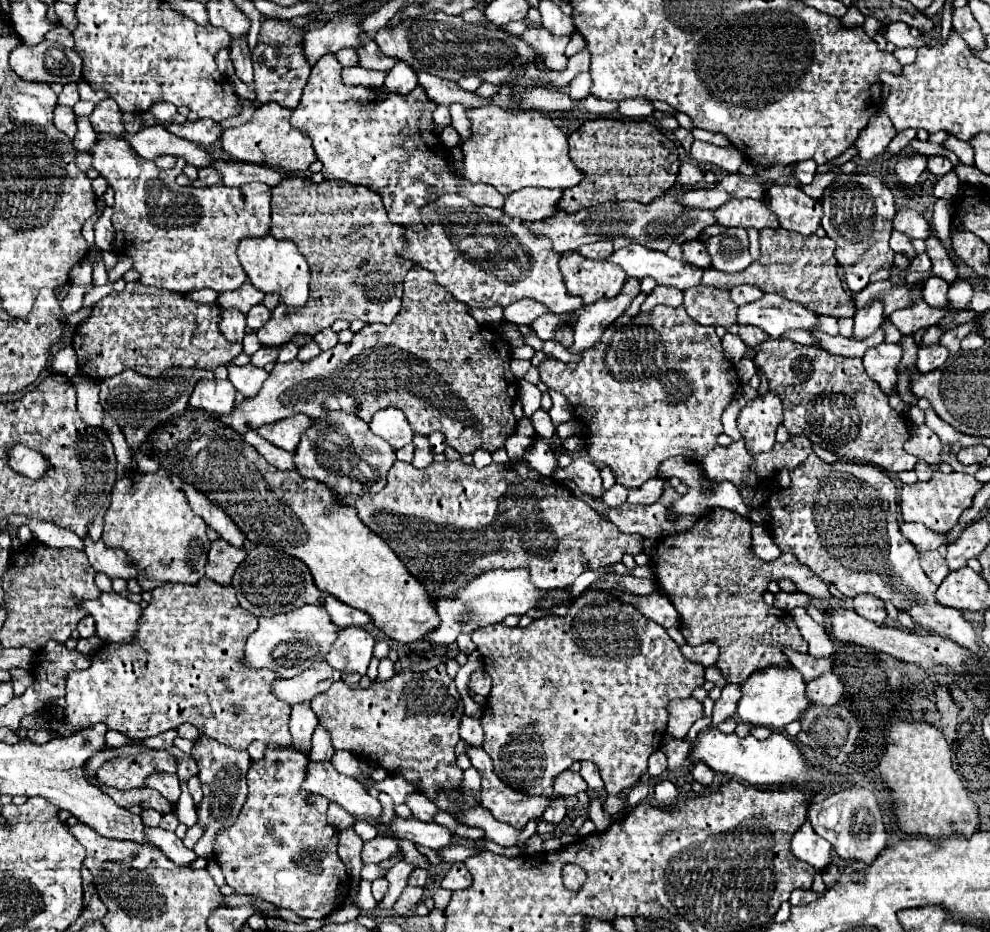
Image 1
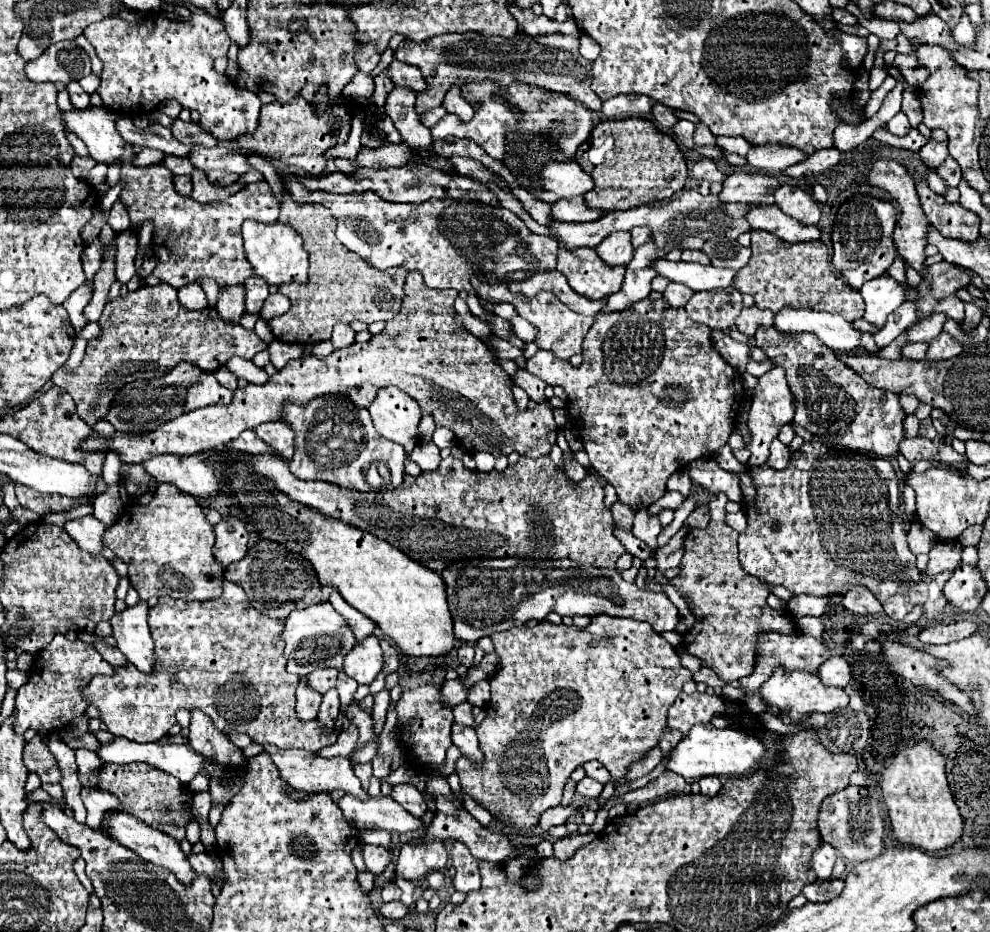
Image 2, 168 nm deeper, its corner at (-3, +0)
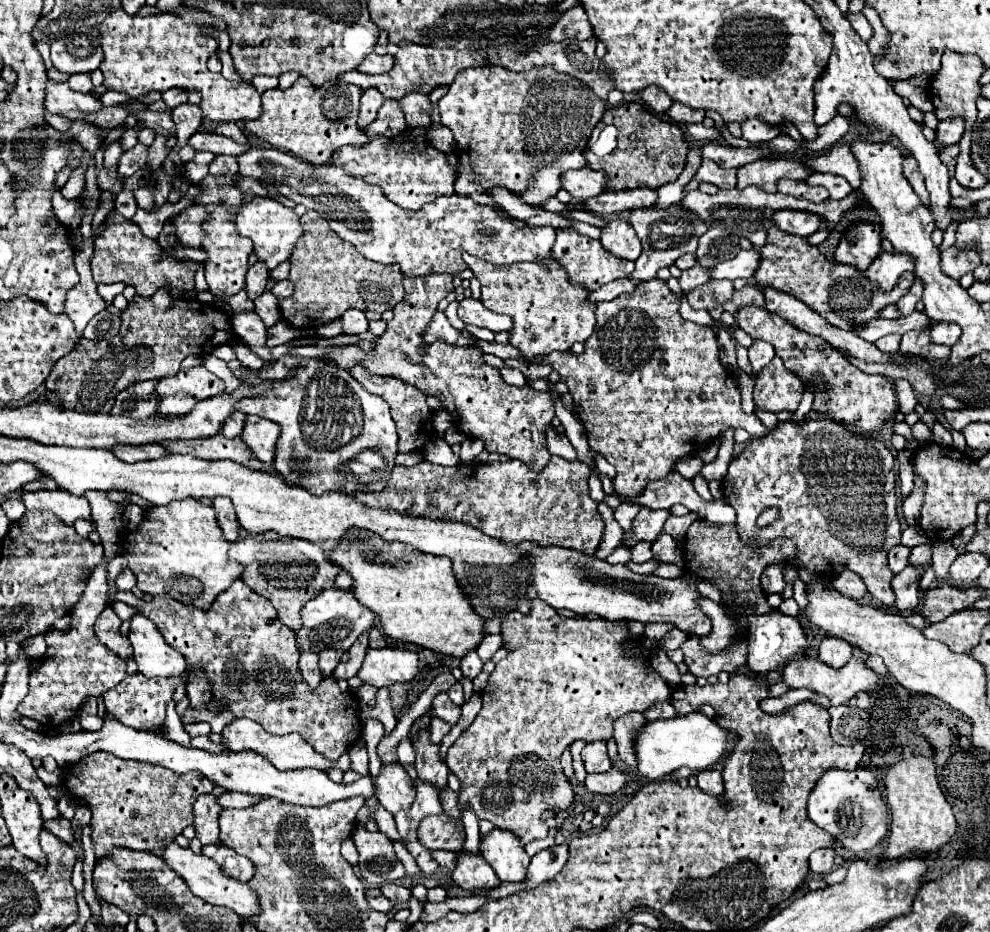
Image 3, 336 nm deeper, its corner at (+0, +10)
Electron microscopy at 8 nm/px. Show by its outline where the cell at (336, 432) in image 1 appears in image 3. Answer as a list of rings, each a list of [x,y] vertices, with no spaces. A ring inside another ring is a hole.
[[[281,356],[261,374],[241,374],[241,384],[263,384],[275,378],[271,388],[257,398],[243,398],[235,404],[235,410],[243,414],[257,414],[281,426],[279,444],[275,444],[275,470],[291,486],[307,488],[311,494],[323,492],[377,492],[383,490],[397,456],[397,432],[387,402],[369,394],[359,382],[343,368],[327,364],[323,358]],[[295,374],[295,376],[281,376]],[[317,438],[317,440],[313,440]],[[365,450],[375,452],[367,456]],[[373,460],[375,466],[367,474],[367,480],[353,478],[349,474],[351,462]]]

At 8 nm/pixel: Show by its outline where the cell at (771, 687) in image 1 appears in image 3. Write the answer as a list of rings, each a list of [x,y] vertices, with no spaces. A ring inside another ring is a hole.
[[[855,656],[845,664],[845,668],[831,668],[829,664],[823,664],[817,658],[799,658],[799,660],[793,660],[785,666],[783,680],[791,688],[809,688],[813,692],[819,692],[819,694],[827,696],[831,700],[831,706],[847,704],[859,692],[873,694],[879,686],[879,674],[875,674],[871,668],[865,666],[865,662],[861,658],[855,658]]]

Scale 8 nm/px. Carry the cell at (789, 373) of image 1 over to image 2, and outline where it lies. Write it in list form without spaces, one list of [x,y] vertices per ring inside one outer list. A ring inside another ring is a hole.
[[[758,328],[754,344],[762,348],[776,366],[786,370],[786,380],[796,406],[794,424],[812,432],[812,436],[826,446],[860,450],[888,460],[900,456],[898,444],[904,440],[902,422],[906,412],[898,404],[898,394],[870,386],[860,374],[838,360],[828,346],[822,346],[814,334],[790,338],[788,334],[778,334],[774,328]]]

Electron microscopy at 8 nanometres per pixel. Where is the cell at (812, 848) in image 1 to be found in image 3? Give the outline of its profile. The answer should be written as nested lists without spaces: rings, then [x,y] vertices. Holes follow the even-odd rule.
[[[821,848],[821,850],[815,850],[811,856],[809,856],[809,868],[815,872],[815,874],[829,874],[833,870],[833,858],[835,858],[835,852],[831,848]]]

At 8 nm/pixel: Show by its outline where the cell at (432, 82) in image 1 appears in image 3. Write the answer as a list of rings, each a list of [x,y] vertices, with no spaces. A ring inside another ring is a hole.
[[[369,54],[363,60],[363,64],[359,64],[359,72],[363,72],[363,74],[385,74],[385,72],[391,70],[391,66],[393,66],[393,56]]]

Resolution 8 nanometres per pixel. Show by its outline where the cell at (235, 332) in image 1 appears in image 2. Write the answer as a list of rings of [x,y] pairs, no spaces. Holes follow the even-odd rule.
[[[232,286],[226,288],[224,294],[218,298],[218,306],[216,306],[220,318],[230,324],[236,326],[240,324],[240,318],[244,316],[244,286]]]

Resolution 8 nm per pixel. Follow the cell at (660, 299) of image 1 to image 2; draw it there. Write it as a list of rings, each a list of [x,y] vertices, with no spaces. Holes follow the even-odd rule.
[[[670,282],[670,284],[666,286],[666,290],[662,292],[662,298],[664,298],[670,306],[680,308],[680,306],[684,306],[684,304],[690,300],[692,294],[694,294],[694,292],[692,292],[688,286],[684,286],[684,284],[676,284],[676,282]]]

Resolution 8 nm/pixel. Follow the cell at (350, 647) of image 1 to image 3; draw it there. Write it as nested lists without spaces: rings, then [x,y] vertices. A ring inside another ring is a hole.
[[[369,648],[359,670],[359,678],[375,688],[391,686],[395,682],[413,682],[417,676],[419,658],[403,648]]]

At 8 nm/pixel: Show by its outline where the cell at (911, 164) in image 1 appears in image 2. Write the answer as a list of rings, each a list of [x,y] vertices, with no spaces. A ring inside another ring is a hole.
[[[930,140],[926,146],[920,148],[918,154],[920,154],[924,166],[934,166],[934,168],[938,168],[938,166],[948,158],[948,148],[946,148],[946,142],[940,144],[940,142]]]

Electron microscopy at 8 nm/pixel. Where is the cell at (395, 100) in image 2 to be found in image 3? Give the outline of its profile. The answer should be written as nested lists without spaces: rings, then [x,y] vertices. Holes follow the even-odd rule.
[[[385,100],[385,104],[381,106],[379,110],[379,116],[375,122],[371,122],[367,128],[367,136],[387,136],[387,138],[393,138],[393,136],[399,136],[407,130],[407,124],[405,124],[405,116],[399,108],[399,102],[397,100]]]

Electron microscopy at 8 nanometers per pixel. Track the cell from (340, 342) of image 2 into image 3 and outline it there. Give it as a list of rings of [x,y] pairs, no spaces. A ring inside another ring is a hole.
[[[349,310],[341,316],[343,322],[343,332],[347,334],[363,334],[369,328],[369,320],[365,318],[365,312],[361,310]]]

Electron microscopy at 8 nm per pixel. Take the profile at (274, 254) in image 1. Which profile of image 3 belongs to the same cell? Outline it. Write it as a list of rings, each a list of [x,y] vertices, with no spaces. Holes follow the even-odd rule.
[[[255,196],[253,200],[249,200],[235,214],[235,224],[237,224],[237,230],[239,230],[241,236],[247,236],[247,238],[253,240],[255,254],[259,256],[261,262],[267,264],[269,270],[273,270],[275,266],[279,266],[281,262],[285,262],[291,256],[299,236],[303,234],[299,216],[291,208],[285,208],[281,202],[277,202],[273,198]]]

